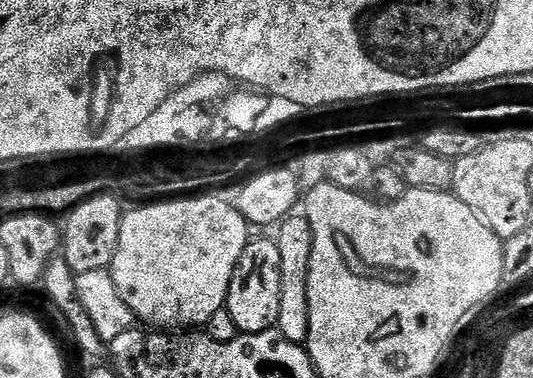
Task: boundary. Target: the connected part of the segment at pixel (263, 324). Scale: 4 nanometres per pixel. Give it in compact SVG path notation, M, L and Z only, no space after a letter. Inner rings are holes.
M249 240L246 251L242 251L242 259L238 259L238 267L230 279L226 308L241 334L276 329L278 311L282 308L282 255L278 255L275 240Z

